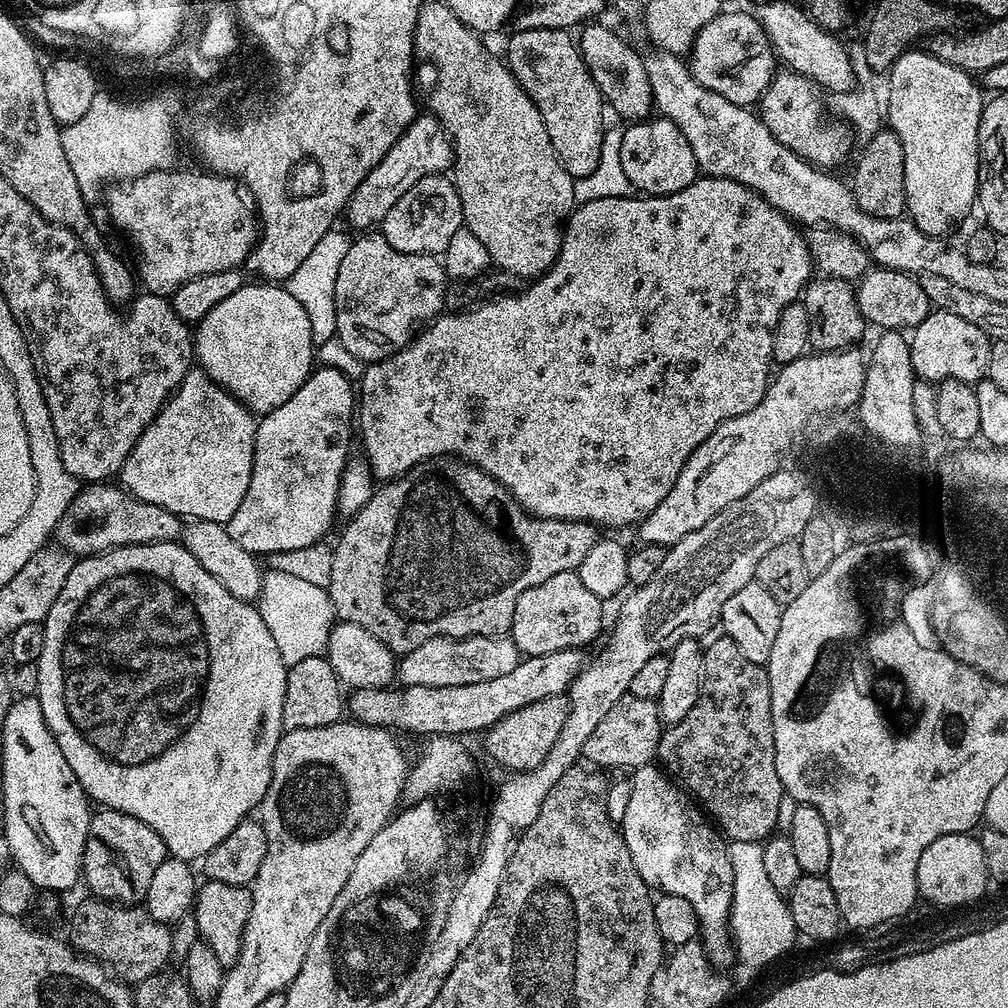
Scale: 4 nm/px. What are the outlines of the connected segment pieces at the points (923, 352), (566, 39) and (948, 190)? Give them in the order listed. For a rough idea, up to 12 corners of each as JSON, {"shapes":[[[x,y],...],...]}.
{"shapes":[[[929,312],[910,332],[921,381],[988,375],[992,341],[966,318]],[[566,28],[516,30],[508,69],[574,178],[600,161],[606,101]],[[911,48],[886,120],[905,211],[943,237],[979,195],[986,103],[969,72]]]}

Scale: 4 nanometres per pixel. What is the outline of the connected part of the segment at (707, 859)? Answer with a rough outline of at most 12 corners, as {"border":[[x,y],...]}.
{"border":[[657,765],[620,829],[649,889],[689,902],[708,960],[732,956],[727,843]]}

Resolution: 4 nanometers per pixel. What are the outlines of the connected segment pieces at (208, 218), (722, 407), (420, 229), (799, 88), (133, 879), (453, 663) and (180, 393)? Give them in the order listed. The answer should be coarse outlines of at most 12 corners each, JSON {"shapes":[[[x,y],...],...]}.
{"shapes":[[[153,172],[108,214],[165,298],[235,271],[259,237],[237,181]],[[742,182],[594,198],[528,289],[358,379],[377,481],[459,458],[612,530],[644,398],[762,402],[805,233]],[[414,182],[382,221],[399,252],[442,254],[463,227],[456,186]],[[780,70],[760,121],[821,170],[853,155],[854,132],[828,117],[821,89]],[[93,811],[83,883],[139,905],[168,856],[146,822]],[[507,635],[435,636],[398,660],[412,686],[470,686],[522,658]],[[184,375],[118,473],[178,517],[227,525],[257,417]]]}

